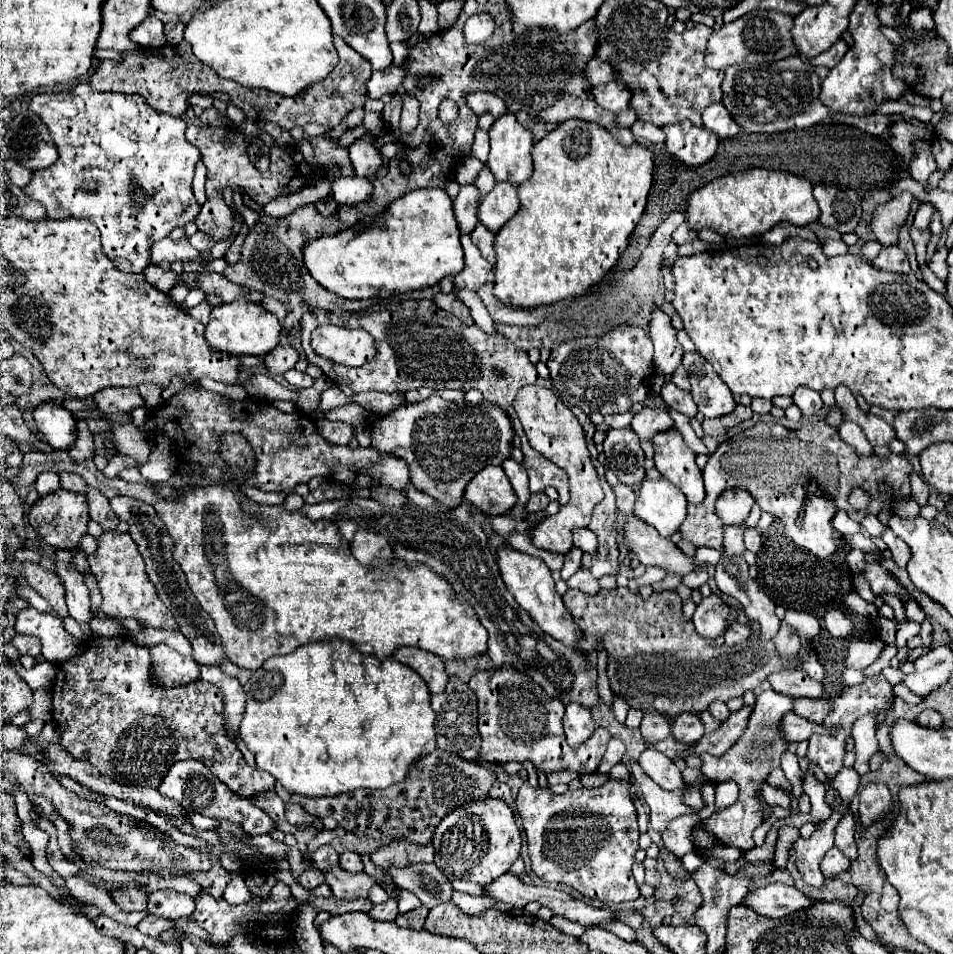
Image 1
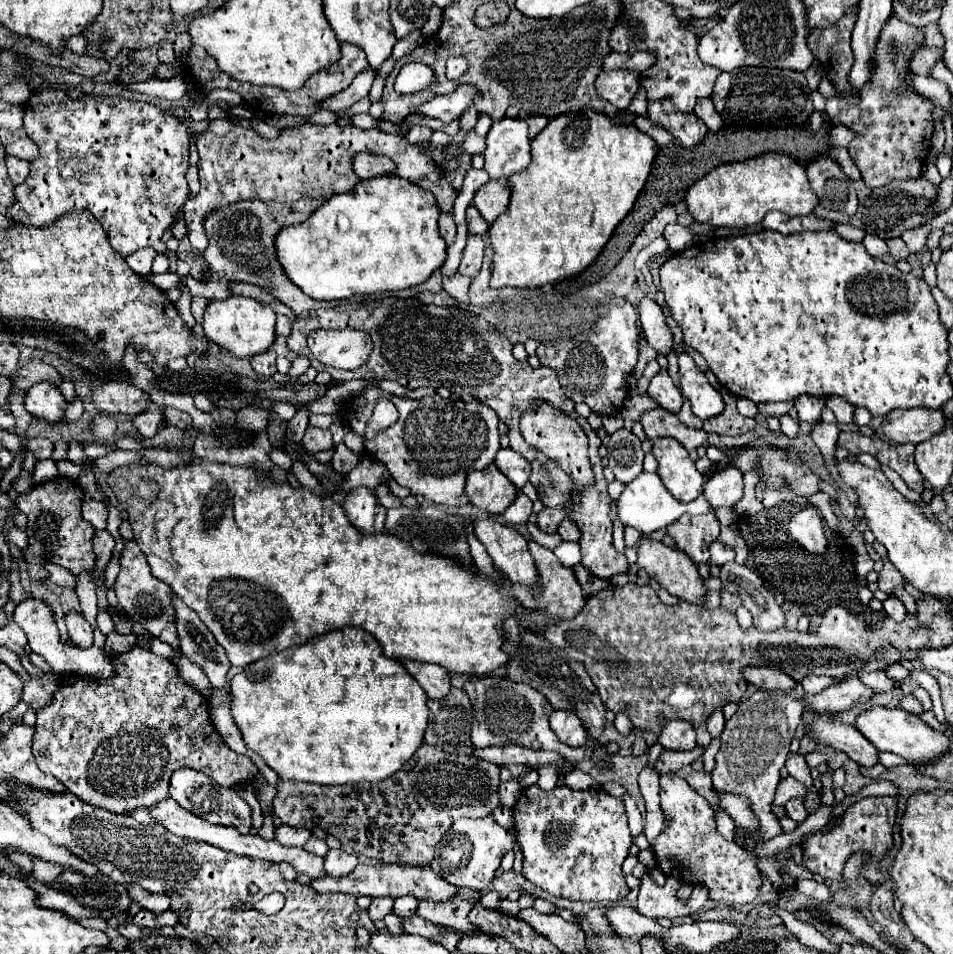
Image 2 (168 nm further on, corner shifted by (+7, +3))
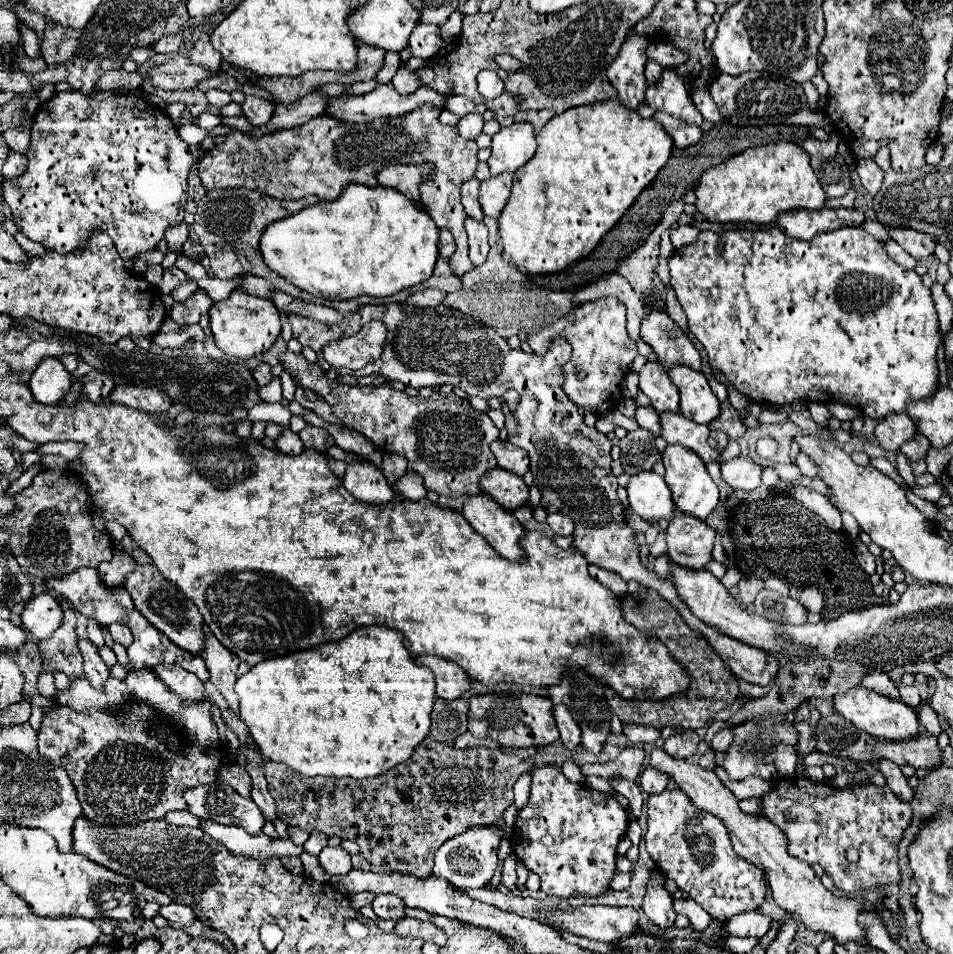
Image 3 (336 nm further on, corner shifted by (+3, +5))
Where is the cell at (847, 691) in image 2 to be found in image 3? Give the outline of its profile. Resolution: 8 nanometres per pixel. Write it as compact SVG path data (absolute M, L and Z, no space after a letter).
M870 672L870 674L863 677L860 684L862 684L864 688L874 690L874 692L882 692L882 694L886 694L888 698L894 698L894 700L900 698L894 682L886 673Z

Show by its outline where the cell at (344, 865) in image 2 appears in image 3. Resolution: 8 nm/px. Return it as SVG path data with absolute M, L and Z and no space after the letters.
M326 846L322 852L320 852L320 864L322 868L330 874L330 876L342 876L346 872L352 870L352 862L350 862L350 854L342 848L342 846Z

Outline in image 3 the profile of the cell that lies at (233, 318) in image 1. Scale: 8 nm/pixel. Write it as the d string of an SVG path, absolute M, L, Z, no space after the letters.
M232 292L226 300L214 302L208 310L210 328L216 340L216 346L236 358L252 358L256 354L268 352L280 334L280 314L268 298L250 296L246 292Z

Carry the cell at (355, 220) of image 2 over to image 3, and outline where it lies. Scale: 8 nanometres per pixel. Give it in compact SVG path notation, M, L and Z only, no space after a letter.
M350 184L348 188L344 188L344 192L328 202L328 200L320 200L284 220L276 220L272 222L264 234L262 234L262 240L260 240L260 250L262 250L262 256L268 264L268 268L272 268L276 274L284 276L288 282L292 282L294 286L298 286L300 290L312 294L312 296L318 296L318 298L328 298L328 300L348 300L348 298L356 298L356 296L392 296L400 290L406 290L410 286L416 286L416 284L422 284L426 282L432 272L434 272L434 266L436 266L436 260L438 260L438 238L440 238L440 228L436 226L436 222L430 218L430 214L418 206L416 202L408 200L402 192L394 190L394 188L388 188L388 186L374 186L374 188L368 188L368 186L362 186L362 184Z

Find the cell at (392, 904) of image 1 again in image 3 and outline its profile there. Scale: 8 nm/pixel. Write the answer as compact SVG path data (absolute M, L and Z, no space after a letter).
M392 894L376 896L372 902L372 908L374 908L376 916L384 918L384 920L396 920L398 922L400 918L404 918L404 902Z

